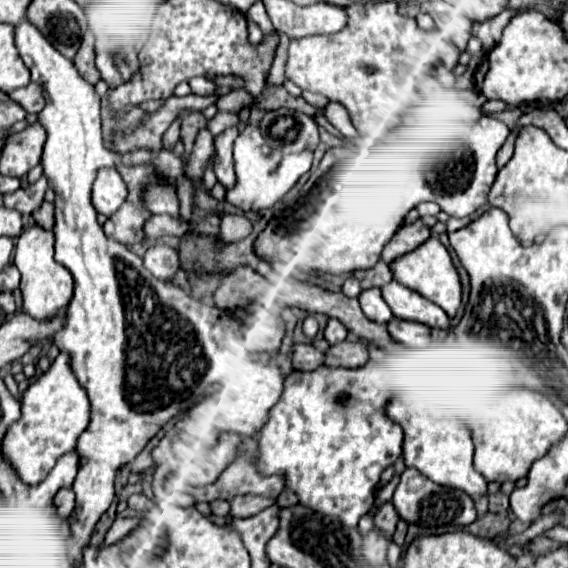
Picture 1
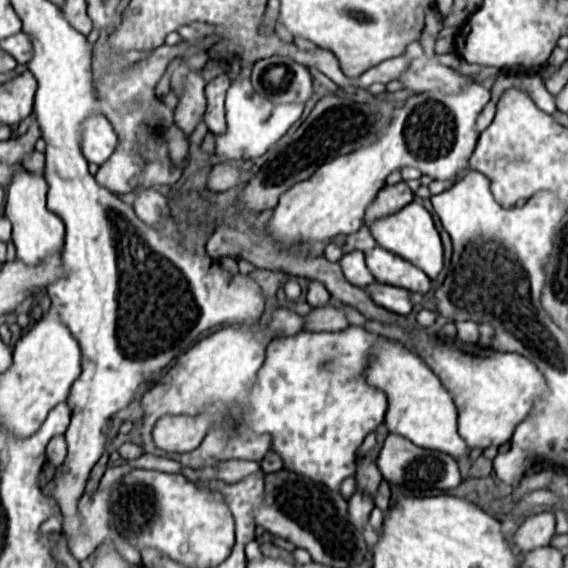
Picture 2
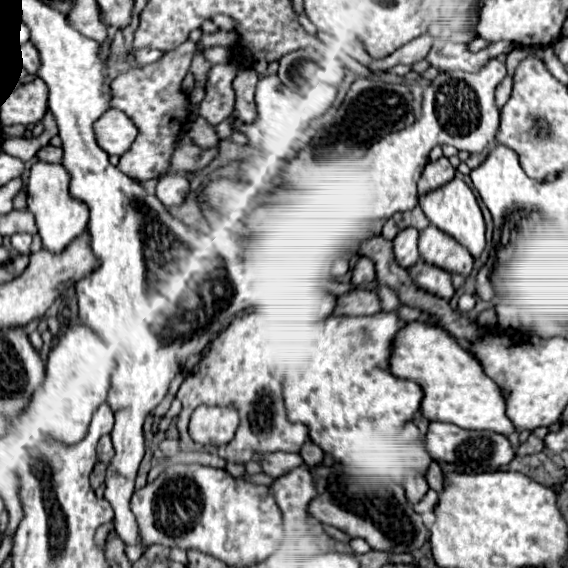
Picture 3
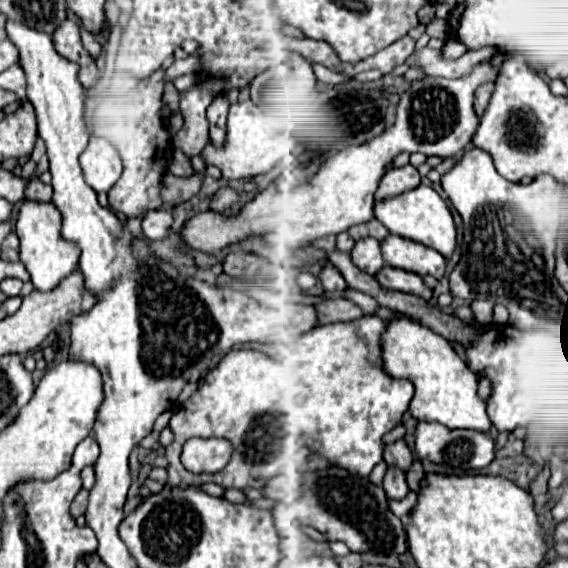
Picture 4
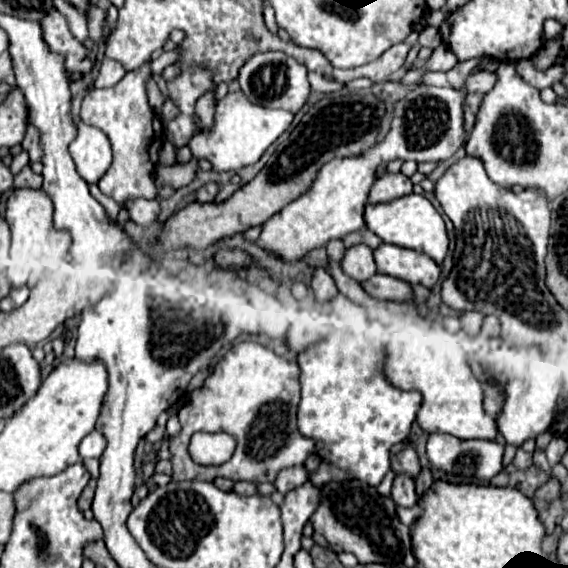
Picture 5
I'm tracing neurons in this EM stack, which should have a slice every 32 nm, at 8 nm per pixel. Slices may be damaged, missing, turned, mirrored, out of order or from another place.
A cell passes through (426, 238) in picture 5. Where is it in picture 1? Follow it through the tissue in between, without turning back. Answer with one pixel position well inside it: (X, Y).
(429, 270)

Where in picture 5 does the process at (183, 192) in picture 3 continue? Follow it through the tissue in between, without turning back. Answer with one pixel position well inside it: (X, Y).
(144, 212)

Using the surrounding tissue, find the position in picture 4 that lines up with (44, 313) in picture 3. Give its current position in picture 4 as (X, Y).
(37, 344)

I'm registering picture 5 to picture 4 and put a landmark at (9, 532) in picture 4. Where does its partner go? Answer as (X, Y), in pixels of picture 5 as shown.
(16, 524)

